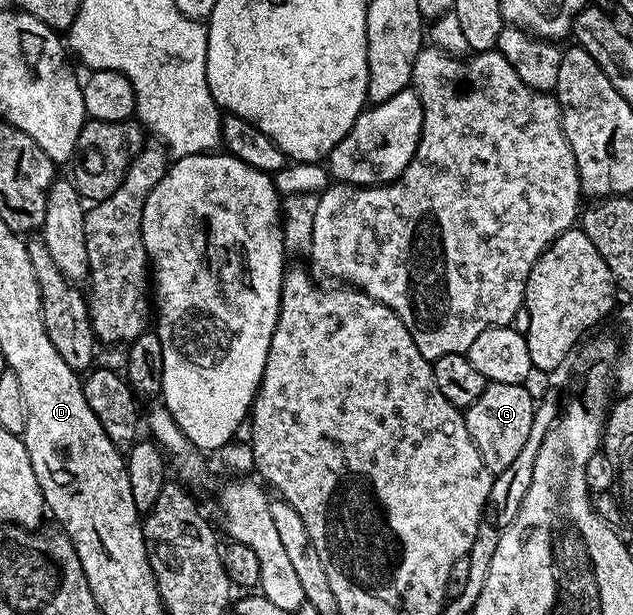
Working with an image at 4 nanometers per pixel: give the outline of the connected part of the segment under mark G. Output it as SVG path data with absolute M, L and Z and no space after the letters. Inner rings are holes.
M489 382L475 404L464 407L465 427L479 452L483 464L494 476L503 473L523 452L527 436L531 432L531 420L535 409L535 398L525 391L521 384Z

